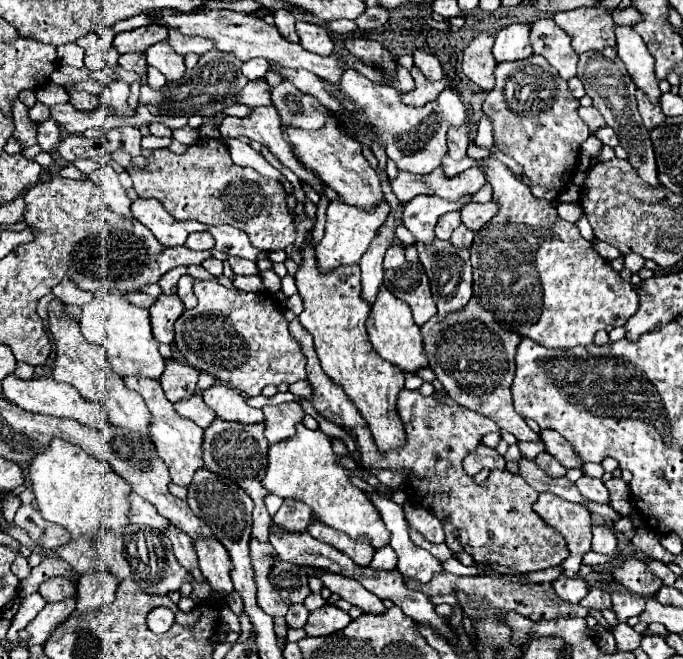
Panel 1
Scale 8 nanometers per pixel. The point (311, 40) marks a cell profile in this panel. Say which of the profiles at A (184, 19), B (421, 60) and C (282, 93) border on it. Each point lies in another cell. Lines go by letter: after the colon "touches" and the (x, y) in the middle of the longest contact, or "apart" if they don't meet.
A: touches (313, 52)
B: apart
C: apart

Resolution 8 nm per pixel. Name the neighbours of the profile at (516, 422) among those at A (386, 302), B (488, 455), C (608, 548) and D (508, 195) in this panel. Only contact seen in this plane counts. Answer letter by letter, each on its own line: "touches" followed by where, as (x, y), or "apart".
A: touches (424, 347)
B: apart
C: apart
D: touches (495, 318)

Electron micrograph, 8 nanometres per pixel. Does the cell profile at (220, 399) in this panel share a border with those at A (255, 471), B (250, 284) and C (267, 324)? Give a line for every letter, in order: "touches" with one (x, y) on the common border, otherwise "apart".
A: touches (238, 421)
B: apart
C: touches (232, 387)

